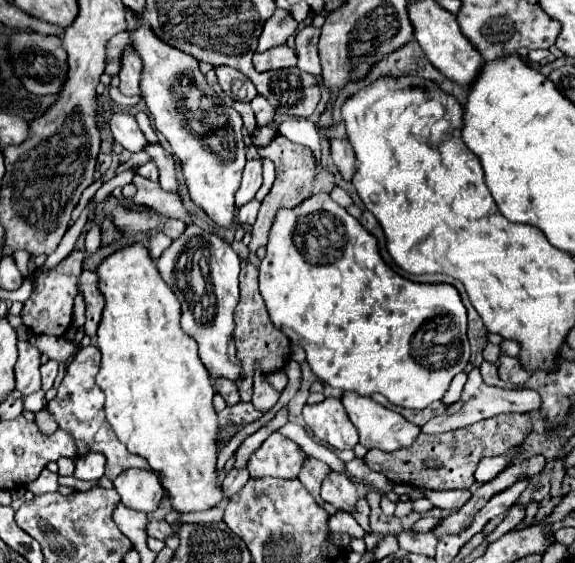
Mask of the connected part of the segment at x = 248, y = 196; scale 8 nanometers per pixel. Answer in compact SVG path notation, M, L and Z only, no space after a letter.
M246 161L244 175L242 175L242 185L236 193L236 207L242 207L244 203L252 201L254 195L258 193L262 185L262 161Z

